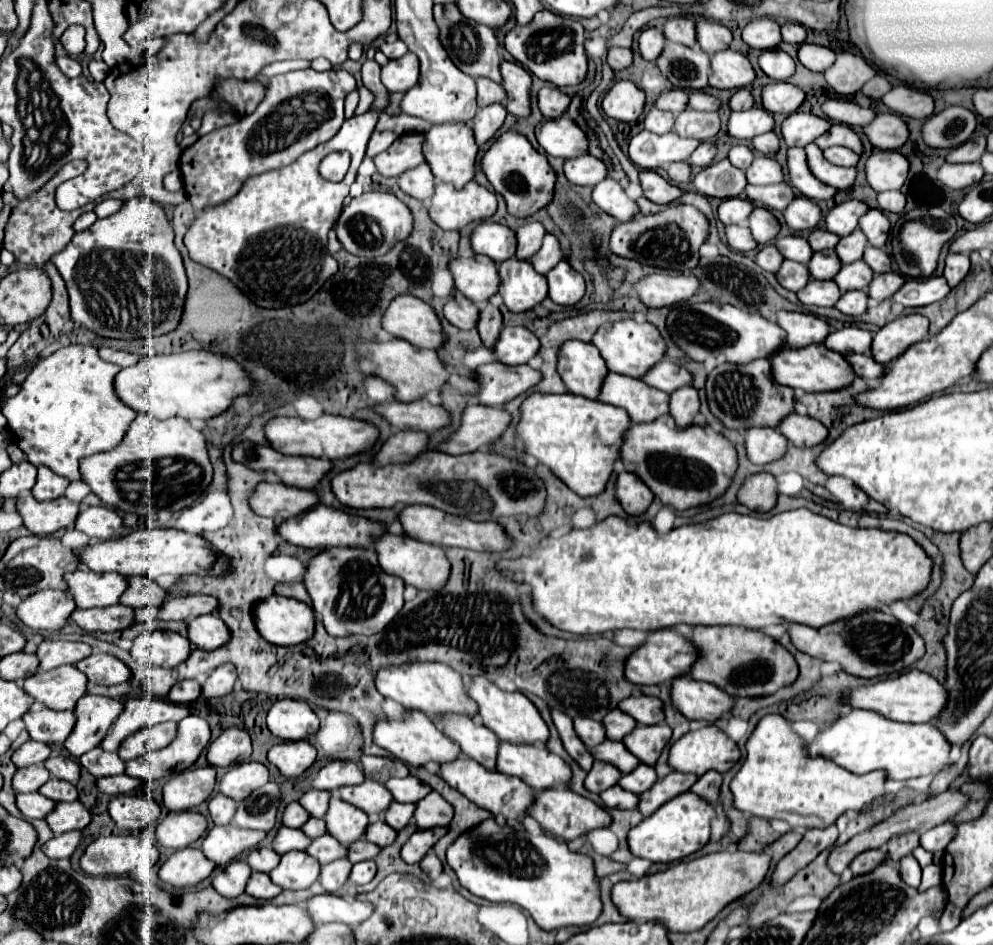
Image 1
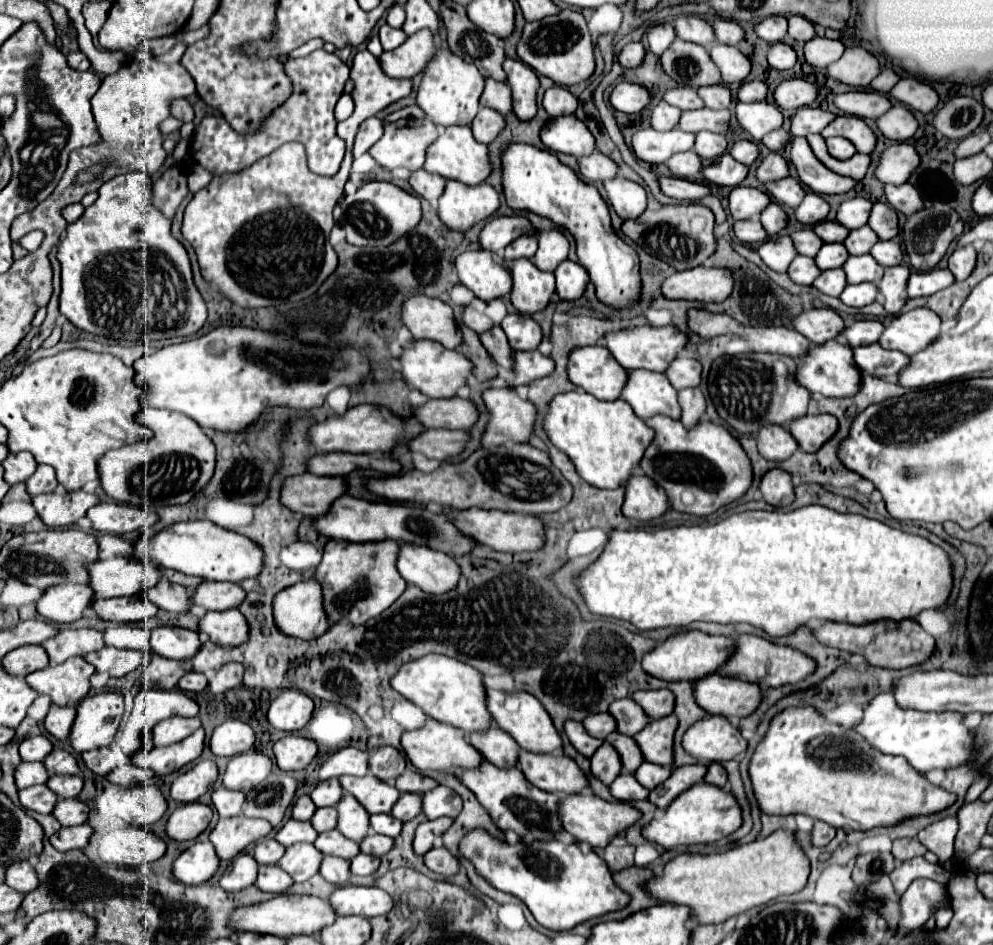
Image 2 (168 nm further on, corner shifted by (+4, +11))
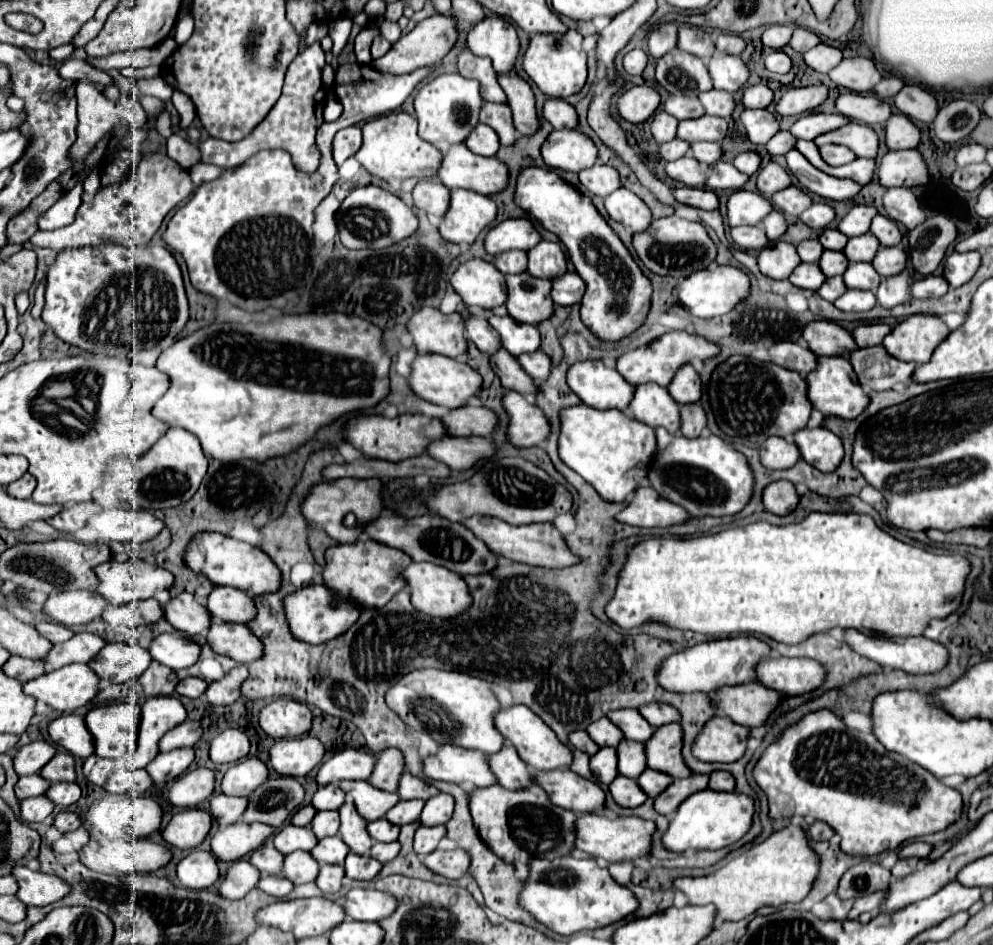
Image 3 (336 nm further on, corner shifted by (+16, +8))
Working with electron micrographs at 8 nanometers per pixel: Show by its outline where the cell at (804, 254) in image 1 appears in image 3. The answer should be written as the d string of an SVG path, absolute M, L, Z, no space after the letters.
M802 241L796 247L798 247L800 259L806 263L816 263L824 253L824 247L820 245L820 241Z

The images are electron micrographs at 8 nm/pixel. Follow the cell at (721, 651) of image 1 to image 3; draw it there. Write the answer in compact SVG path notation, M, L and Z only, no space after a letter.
M764 659L758 665L758 681L782 691L782 695L804 695L826 681L826 671L814 659Z

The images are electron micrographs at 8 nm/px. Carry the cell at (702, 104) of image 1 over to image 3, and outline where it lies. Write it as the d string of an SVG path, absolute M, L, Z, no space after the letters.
M712 89L712 91L706 91L704 95L698 95L698 99L704 105L708 115L716 115L716 117L722 117L722 119L730 119L734 109L736 109L734 97L726 91Z

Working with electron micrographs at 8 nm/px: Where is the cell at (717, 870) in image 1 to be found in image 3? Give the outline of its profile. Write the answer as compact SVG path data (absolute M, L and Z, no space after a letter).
M786 827L772 833L764 843L750 847L718 873L708 877L682 877L674 887L688 895L692 905L714 903L718 917L724 921L740 921L754 915L762 907L780 907L784 903L800 903L812 889L820 873L820 857L810 847L810 839L802 827Z

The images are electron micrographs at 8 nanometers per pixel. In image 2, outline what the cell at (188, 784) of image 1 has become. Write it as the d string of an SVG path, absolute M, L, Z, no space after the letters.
M198 760L188 770L180 772L170 786L170 796L178 802L194 802L214 786L218 768L212 760Z

